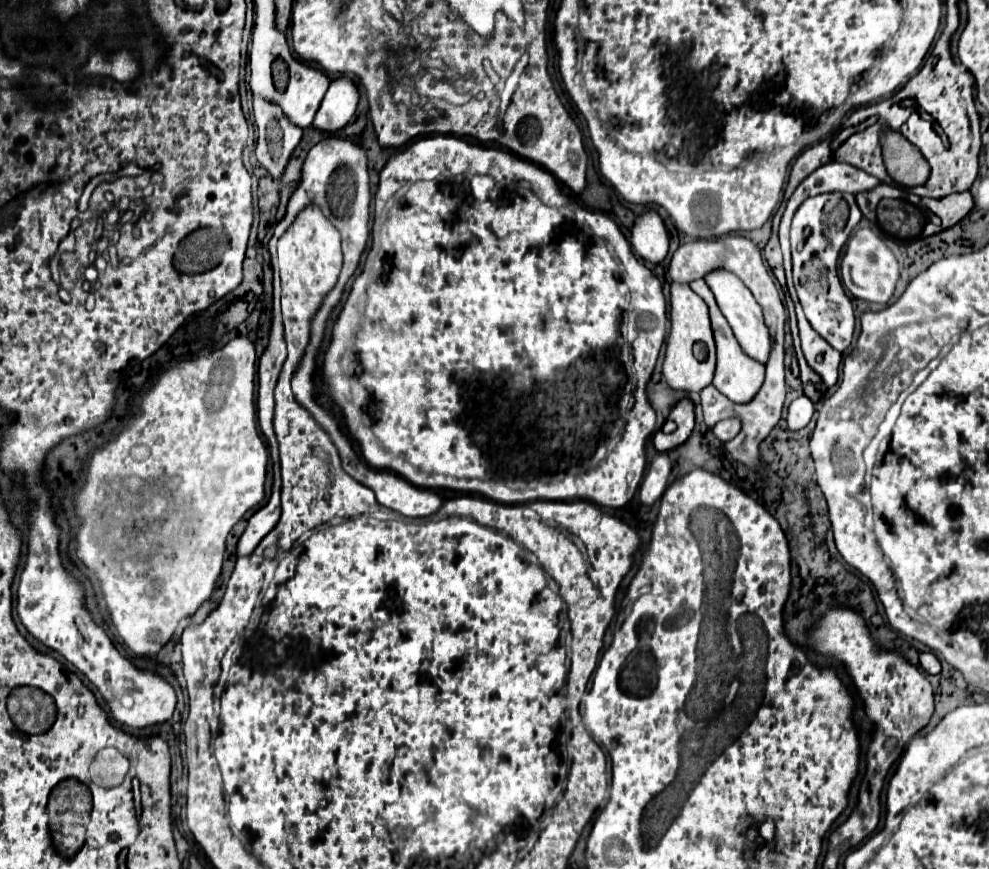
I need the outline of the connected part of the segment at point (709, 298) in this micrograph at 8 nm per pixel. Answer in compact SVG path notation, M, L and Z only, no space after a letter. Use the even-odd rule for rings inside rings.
M700 279L700 281L692 281L690 287L694 289L694 293L698 293L698 295L706 301L706 305L708 305L708 309L710 309L710 321L712 321L712 329L714 329L716 355L718 355L716 375L714 375L712 385L714 385L722 395L726 395L730 401L744 405L744 403L752 401L752 397L756 397L756 393L760 391L760 387L762 387L762 383L764 383L764 365L760 365L758 361L746 357L746 353L740 349L740 345L738 345L738 341L736 341L736 337L734 337L734 333L732 333L726 317L720 313L718 305L716 305L716 299L714 299L714 293L708 289L706 281L702 281L702 279Z

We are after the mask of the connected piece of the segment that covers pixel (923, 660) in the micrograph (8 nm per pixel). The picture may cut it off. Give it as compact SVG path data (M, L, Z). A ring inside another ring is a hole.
M920 653L920 667L930 673L930 675L938 675L940 673L940 661L936 659L936 655L932 653Z

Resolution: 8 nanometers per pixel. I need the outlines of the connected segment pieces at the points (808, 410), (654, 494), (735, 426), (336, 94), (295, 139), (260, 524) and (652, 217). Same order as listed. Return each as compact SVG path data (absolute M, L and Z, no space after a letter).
M802 395L802 397L794 399L788 407L788 427L792 431L804 429L810 423L812 415L814 415L814 403L806 395Z
M658 455L652 463L648 473L642 479L640 485L640 501L648 507L652 507L656 501L660 501L660 497L664 495L666 487L668 487L668 475L670 475L670 459L668 455Z
M732 417L732 419L720 421L712 431L714 431L716 437L720 437L720 439L726 441L726 439L736 437L736 433L740 433L740 429L742 429L742 421L738 417Z
M340 77L330 83L330 89L316 113L312 127L318 131L328 131L328 133L340 131L352 119L356 105L358 105L356 85L350 79Z
M254 97L254 117L258 127L256 159L270 173L272 179L280 179L302 139L302 129L292 125L278 105L270 105Z
M276 477L270 499L250 517L248 527L238 543L238 557L250 555L256 549L256 545L276 527L276 521L280 519L280 483L280 477Z
M646 213L640 215L632 227L630 243L634 247L636 257L648 261L648 263L662 263L668 255L668 233L658 217L658 213Z

